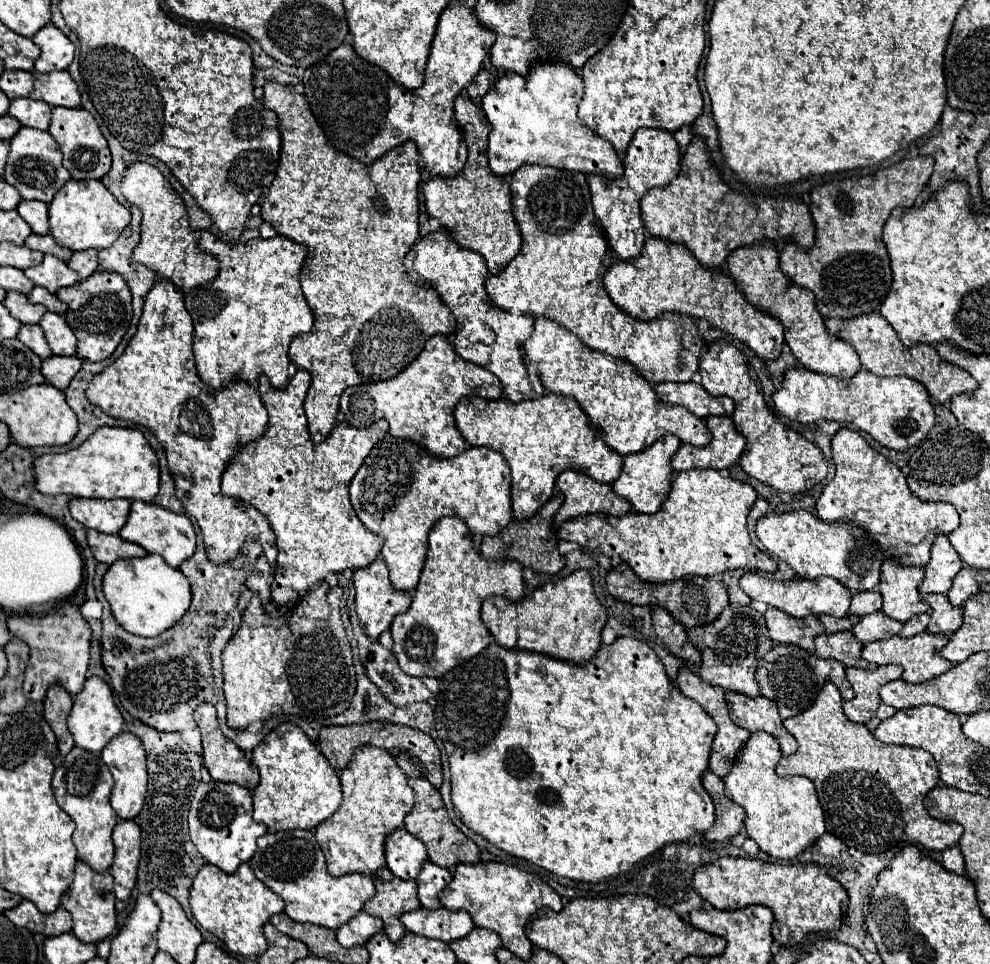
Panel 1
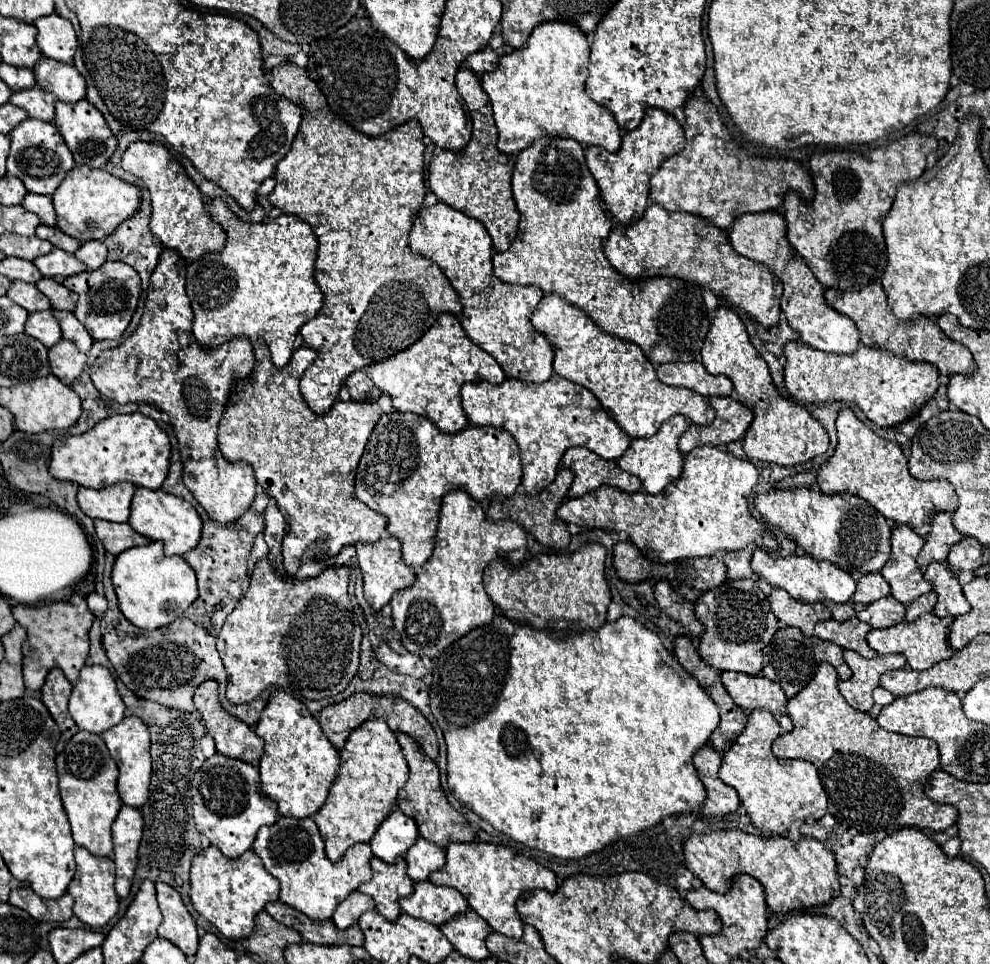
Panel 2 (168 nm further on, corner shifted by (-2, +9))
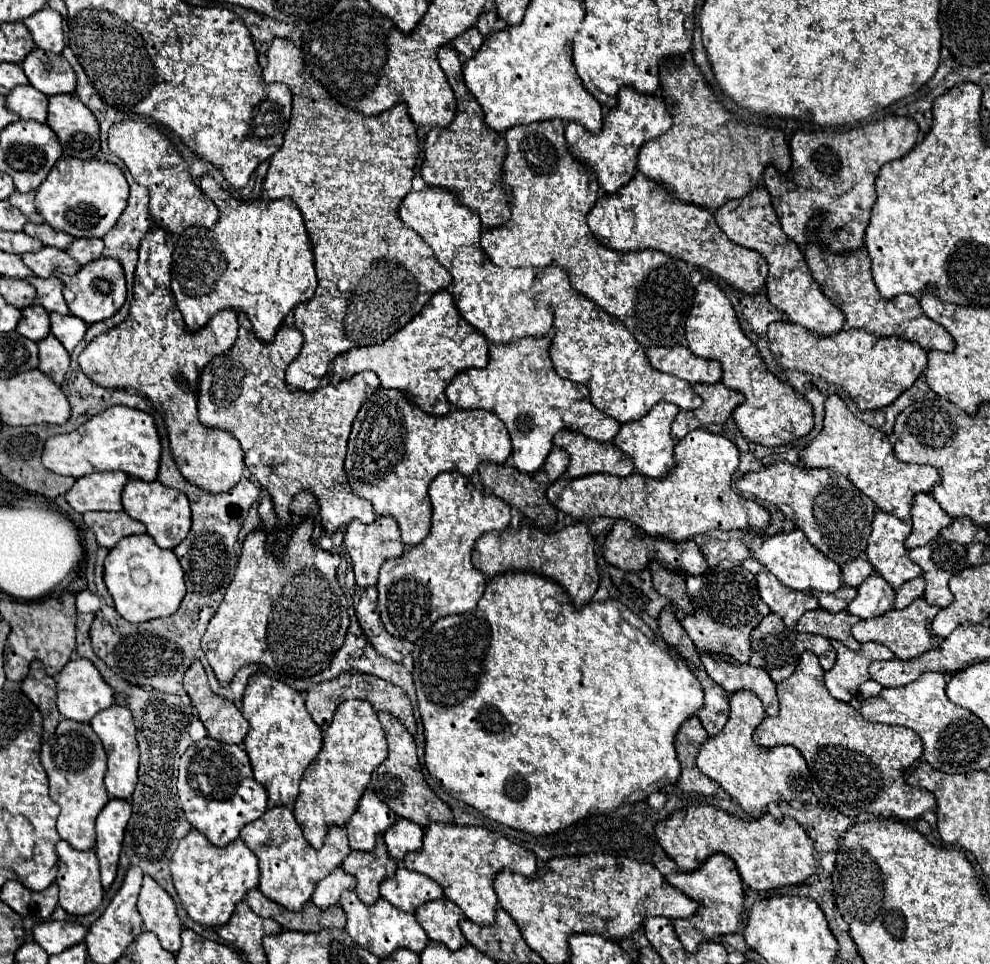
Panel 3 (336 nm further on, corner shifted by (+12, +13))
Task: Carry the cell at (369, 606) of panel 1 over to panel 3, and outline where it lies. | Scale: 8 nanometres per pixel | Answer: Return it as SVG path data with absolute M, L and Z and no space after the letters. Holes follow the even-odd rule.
M378 517L374 523L364 525L364 523L356 523L352 521L346 527L344 533L344 545L348 549L348 555L352 557L352 567L354 567L354 575L356 575L356 585L360 589L368 589L368 587L376 587L378 583L378 573L380 567L384 565L384 561L392 559L392 557L400 557L404 553L404 545L400 543L400 531L396 527L396 521L392 517Z

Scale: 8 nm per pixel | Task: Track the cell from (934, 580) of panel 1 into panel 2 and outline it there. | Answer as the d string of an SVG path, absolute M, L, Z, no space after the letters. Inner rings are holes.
M938 513L932 521L932 531L926 537L926 545L918 553L918 565L926 567L932 561L946 561L950 547L960 539L962 535L954 529L950 513Z

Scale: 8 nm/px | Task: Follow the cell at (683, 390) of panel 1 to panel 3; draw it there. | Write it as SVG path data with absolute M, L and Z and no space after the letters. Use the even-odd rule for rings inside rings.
M676 345L676 347L650 347L646 351L646 357L650 365L662 373L676 375L690 385L696 383L720 383L722 381L722 369L720 363L698 359L692 355L690 349Z

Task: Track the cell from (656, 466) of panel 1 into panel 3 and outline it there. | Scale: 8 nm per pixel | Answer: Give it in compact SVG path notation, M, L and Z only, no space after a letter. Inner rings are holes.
M660 401L656 407L652 407L652 411L648 411L648 415L644 415L644 419L636 421L636 423L624 423L620 427L620 433L614 437L612 445L622 451L624 455L628 455L634 461L634 471L644 475L644 477L652 477L652 479L660 479L666 477L668 471L674 467L674 439L670 435L670 425L674 421L674 417L678 415L678 407L666 401Z

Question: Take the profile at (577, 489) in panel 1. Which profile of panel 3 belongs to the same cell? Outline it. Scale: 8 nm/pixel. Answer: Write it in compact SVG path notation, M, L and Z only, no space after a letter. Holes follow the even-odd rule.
M560 431L554 437L554 447L570 455L566 477L578 479L592 473L608 473L616 477L628 477L634 473L632 461L620 455L612 443L596 443L580 433Z

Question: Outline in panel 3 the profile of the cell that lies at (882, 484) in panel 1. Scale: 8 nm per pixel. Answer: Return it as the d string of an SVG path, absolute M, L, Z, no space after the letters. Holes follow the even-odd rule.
M838 395L828 397L824 427L820 435L800 453L800 461L808 469L828 467L832 471L840 471L844 477L856 483L856 487L868 495L878 509L896 515L904 523L910 523L910 509L916 493L932 493L936 481L940 479L936 469L930 465L900 463L886 435L858 421Z

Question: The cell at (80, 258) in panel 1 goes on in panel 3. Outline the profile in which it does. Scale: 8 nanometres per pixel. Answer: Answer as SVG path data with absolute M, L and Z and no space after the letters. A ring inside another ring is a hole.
M80 237L80 239L74 239L74 241L72 241L72 245L66 249L66 253L68 253L70 257L74 257L80 265L86 265L86 263L90 263L90 261L94 261L94 259L100 257L102 247L104 247L102 239Z

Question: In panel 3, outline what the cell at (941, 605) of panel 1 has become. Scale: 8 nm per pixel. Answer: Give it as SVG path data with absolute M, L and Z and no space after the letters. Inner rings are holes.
M938 535L932 543L912 549L910 559L922 567L922 577L926 579L924 599L936 607L948 607L954 601L948 579L966 567L966 547L948 543Z

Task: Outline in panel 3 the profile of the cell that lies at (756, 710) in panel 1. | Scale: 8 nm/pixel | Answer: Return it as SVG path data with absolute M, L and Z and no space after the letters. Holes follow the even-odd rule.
M704 653L700 657L706 667L708 677L714 679L728 695L732 695L736 691L752 691L762 701L768 717L778 715L778 699L774 693L774 681L770 679L770 675L764 669L732 663L732 659L710 657Z

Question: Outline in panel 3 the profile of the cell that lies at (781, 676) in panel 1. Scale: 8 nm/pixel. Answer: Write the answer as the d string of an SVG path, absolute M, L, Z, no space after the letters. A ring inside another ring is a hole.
M770 613L768 617L764 617L760 621L760 627L756 627L750 635L750 641L752 641L752 657L750 657L750 665L754 667L762 667L768 671L768 675L772 675L772 681L774 683L782 683L784 679L788 679L796 665L798 665L798 657L804 653L804 651L812 651L820 657L822 661L822 667L824 671L832 669L834 663L836 663L836 651L832 649L830 641L822 635L808 635L808 633L798 633L798 631L792 631L788 629L782 619L776 615L776 613Z

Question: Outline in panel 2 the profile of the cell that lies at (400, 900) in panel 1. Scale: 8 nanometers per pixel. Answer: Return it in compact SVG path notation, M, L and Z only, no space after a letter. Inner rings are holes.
M378 857L370 859L372 867L372 879L362 883L358 891L370 895L376 901L378 913L382 913L388 921L398 919L400 905L398 899L412 893L412 881L406 875L406 861L402 857L396 859L396 863L384 863Z

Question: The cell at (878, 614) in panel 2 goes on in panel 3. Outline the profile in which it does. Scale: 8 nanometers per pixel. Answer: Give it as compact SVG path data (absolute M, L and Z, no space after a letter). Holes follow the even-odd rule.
M876 571L858 587L856 599L848 605L848 611L860 619L872 619L894 609L894 589L876 575Z

